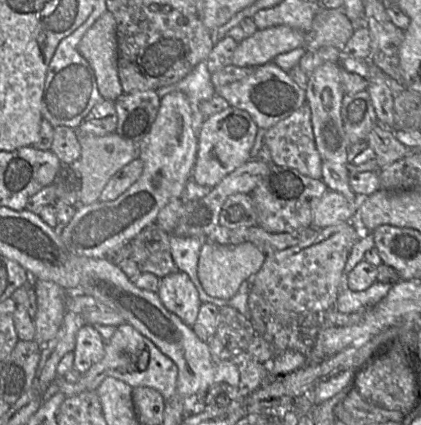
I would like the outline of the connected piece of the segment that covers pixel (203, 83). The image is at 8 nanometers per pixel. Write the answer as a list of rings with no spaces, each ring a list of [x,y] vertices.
[[[201,62],[178,83],[155,90],[160,96],[171,91],[180,91],[188,97],[192,111],[192,128],[197,136],[205,119],[201,104],[216,94],[211,82],[211,74],[212,71],[207,68],[206,62]]]

